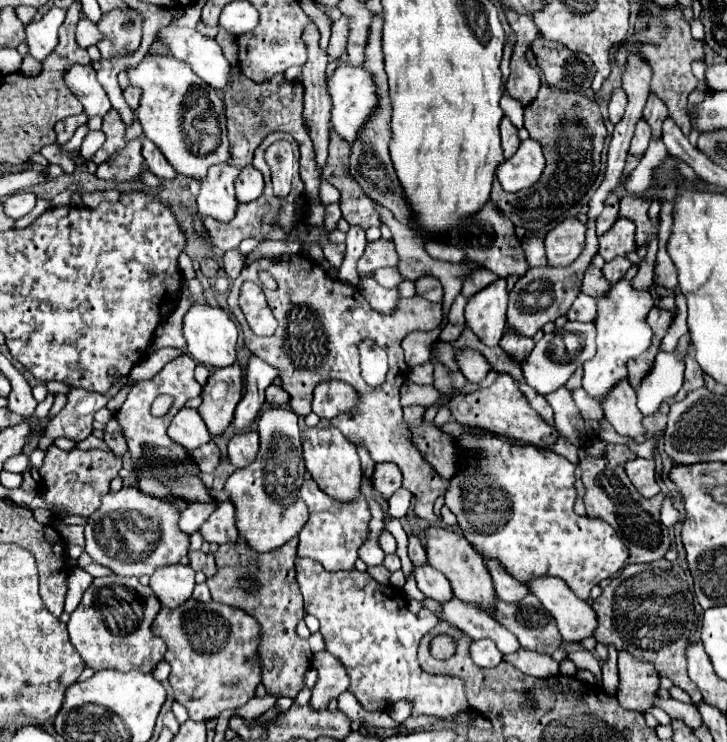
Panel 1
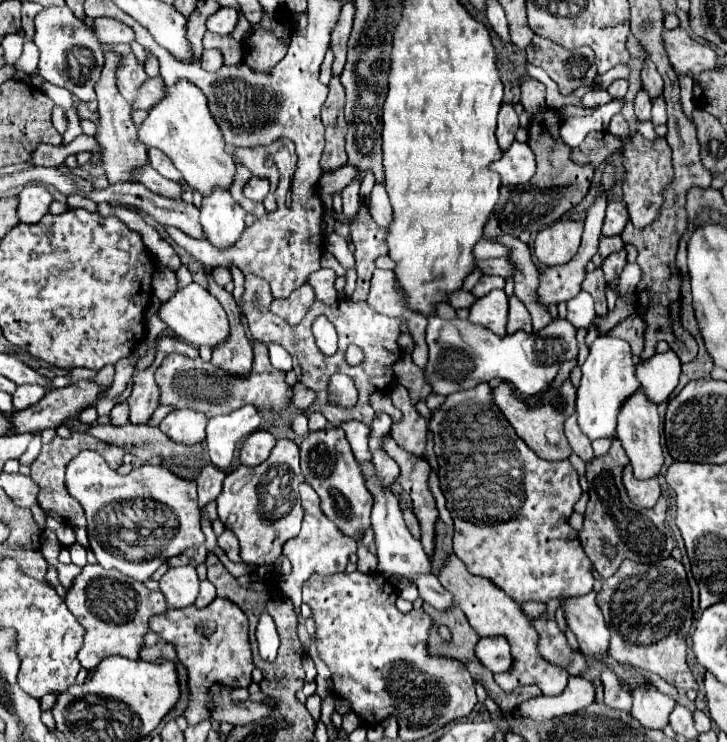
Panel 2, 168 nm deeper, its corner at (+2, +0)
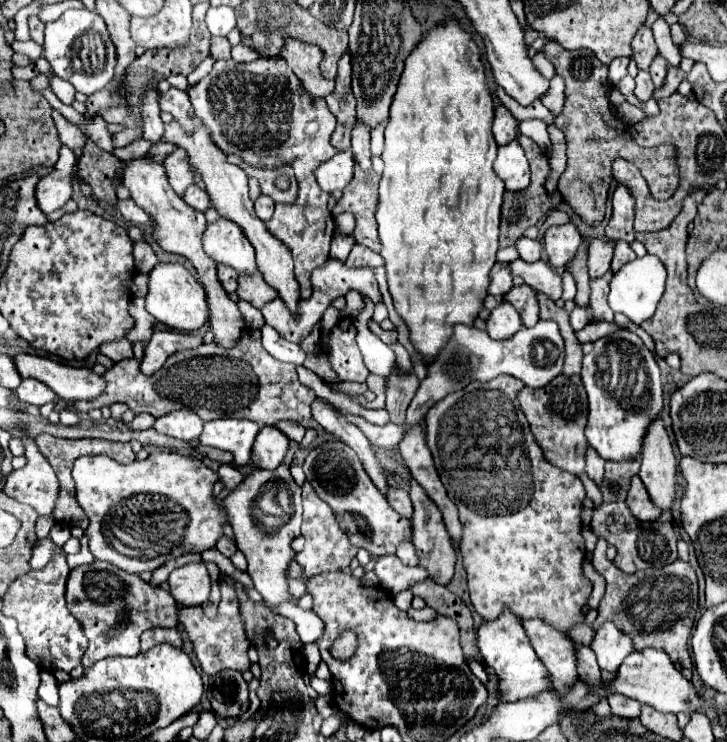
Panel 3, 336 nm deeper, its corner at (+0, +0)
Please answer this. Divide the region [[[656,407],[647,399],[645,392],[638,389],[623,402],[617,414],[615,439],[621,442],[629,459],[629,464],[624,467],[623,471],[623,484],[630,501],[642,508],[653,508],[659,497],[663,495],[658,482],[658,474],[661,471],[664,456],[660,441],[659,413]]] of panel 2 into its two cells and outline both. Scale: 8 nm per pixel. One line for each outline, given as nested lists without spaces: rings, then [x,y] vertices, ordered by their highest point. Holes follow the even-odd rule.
[[[638,389],[623,402],[617,414],[615,439],[621,442],[628,455],[629,464],[632,465],[633,474],[640,480],[658,475],[664,462],[659,413],[656,407],[647,399],[645,392]]]
[[[627,464],[623,471],[623,484],[630,497],[630,501],[642,508],[653,508],[659,497],[663,495],[658,482],[658,475],[640,480],[633,474],[631,464]]]

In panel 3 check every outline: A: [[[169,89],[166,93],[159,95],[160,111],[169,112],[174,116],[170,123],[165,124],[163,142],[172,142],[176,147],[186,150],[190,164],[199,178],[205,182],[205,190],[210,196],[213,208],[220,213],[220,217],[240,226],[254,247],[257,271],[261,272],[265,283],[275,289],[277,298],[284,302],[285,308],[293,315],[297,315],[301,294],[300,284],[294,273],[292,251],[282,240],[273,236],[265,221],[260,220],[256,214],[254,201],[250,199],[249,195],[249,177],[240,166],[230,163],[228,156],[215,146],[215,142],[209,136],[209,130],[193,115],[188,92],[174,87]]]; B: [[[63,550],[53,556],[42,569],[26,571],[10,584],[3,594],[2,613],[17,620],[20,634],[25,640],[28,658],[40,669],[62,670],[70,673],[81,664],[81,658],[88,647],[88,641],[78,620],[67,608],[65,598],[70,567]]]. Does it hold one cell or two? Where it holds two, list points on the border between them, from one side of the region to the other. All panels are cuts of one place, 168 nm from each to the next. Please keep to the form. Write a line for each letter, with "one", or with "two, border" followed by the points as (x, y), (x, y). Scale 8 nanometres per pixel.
A: two, border (174, 118), (188, 132), (192, 132), (198, 122)
B: one

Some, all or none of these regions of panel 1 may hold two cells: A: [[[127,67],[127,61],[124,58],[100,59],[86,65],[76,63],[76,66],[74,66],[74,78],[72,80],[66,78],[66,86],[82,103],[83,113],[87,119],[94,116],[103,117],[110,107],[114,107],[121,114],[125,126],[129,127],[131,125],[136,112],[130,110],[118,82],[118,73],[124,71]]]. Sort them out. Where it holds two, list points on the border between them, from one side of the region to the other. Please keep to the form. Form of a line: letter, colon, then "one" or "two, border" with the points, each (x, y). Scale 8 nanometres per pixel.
A: two, border (92, 62), (92, 66), (96, 70), (97, 81), (103, 87), (111, 106)

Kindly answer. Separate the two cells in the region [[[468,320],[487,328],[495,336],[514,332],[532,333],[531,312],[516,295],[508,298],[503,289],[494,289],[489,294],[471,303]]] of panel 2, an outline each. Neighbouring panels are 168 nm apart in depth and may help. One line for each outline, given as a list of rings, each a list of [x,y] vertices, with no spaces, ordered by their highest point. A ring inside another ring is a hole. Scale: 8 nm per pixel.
[[[494,289],[489,294],[471,303],[468,320],[487,328],[495,336],[505,336],[509,316],[509,298],[503,289]]]
[[[516,295],[509,298],[509,316],[506,325],[507,334],[514,332],[532,333],[531,312],[526,309],[526,306],[521,300],[518,300]]]

